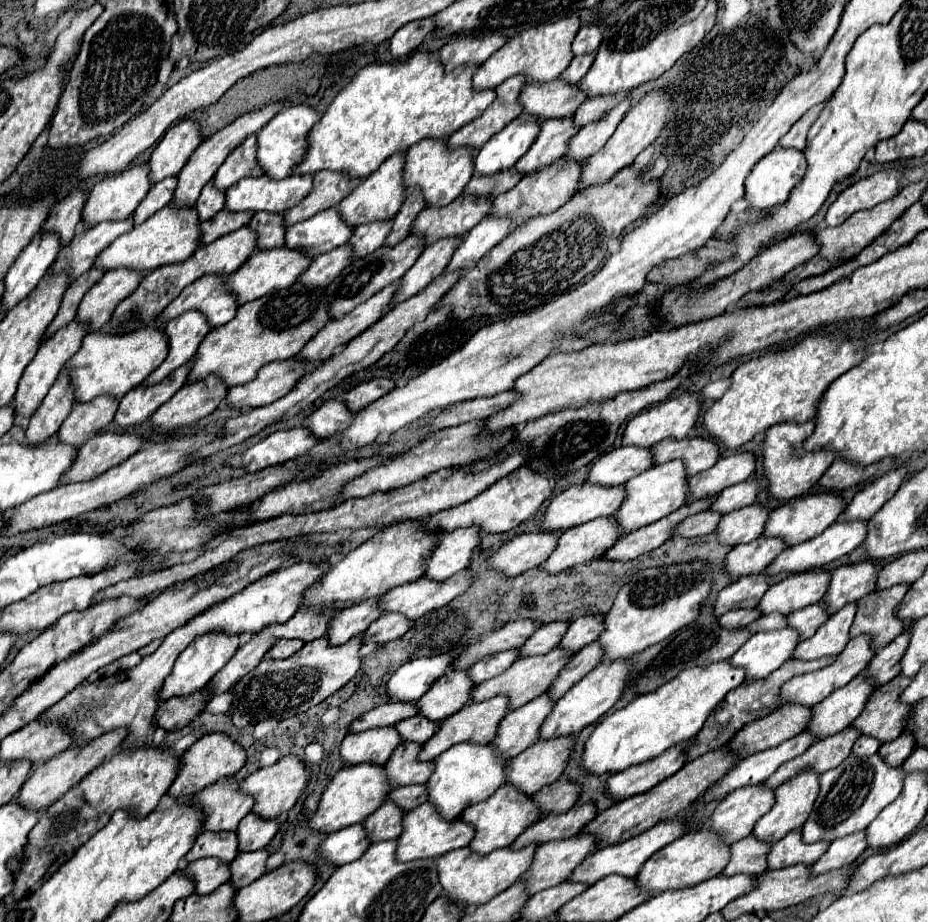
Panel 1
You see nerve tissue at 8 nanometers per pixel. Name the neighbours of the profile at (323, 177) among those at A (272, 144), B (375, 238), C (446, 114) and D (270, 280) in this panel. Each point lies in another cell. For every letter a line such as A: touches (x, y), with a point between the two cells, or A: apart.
A: apart
B: apart
C: touches (338, 171)
D: apart

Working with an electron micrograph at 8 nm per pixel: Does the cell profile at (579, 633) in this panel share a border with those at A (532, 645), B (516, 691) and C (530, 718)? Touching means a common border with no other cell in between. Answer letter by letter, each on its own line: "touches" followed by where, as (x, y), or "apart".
A: touches (564, 634)
B: touches (566, 649)
C: apart

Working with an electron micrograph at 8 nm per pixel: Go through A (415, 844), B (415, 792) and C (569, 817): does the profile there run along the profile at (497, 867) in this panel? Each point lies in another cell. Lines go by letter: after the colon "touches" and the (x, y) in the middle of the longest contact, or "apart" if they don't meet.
A: touches (452, 850)
B: apart
C: touches (525, 845)

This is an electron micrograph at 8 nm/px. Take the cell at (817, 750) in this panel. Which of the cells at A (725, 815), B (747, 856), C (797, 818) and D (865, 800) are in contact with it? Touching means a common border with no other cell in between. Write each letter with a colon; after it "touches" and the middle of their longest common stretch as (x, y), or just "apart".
A: touches (768, 786)
B: apart
C: touches (798, 774)
D: touches (837, 765)

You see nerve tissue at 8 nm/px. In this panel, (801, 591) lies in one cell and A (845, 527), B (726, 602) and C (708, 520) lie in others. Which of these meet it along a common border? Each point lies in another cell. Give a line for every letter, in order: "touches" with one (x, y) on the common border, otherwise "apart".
A: touches (804, 570)
B: touches (763, 595)
C: apart

